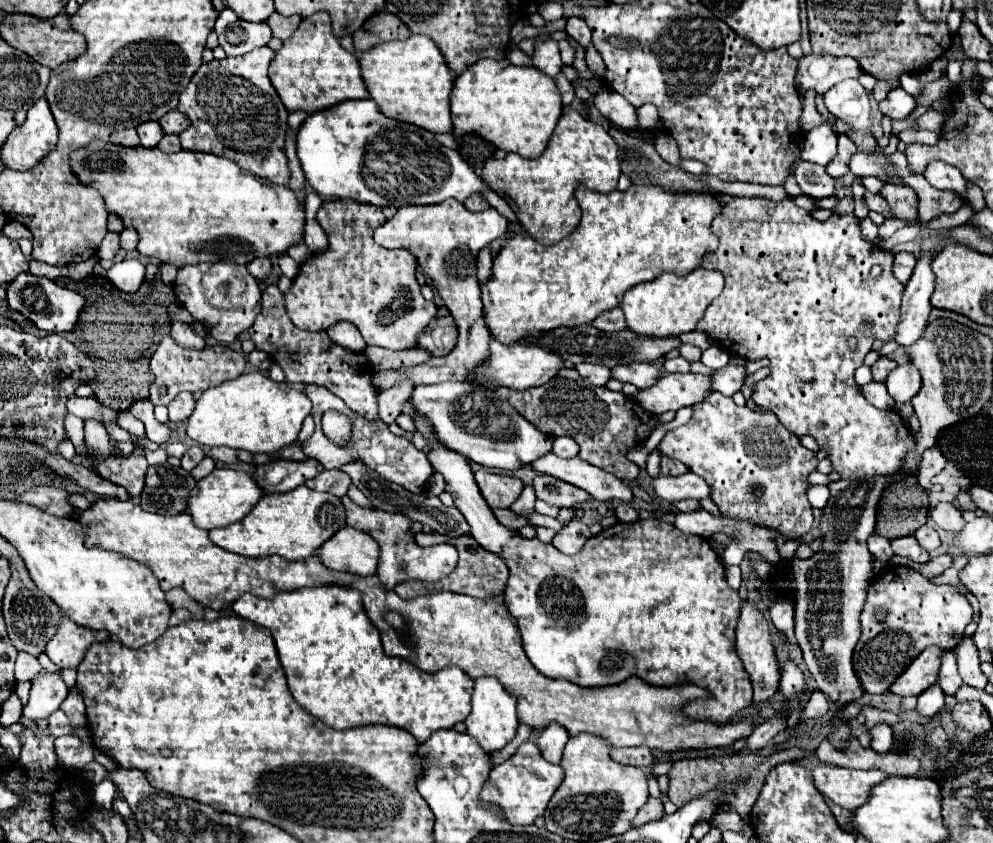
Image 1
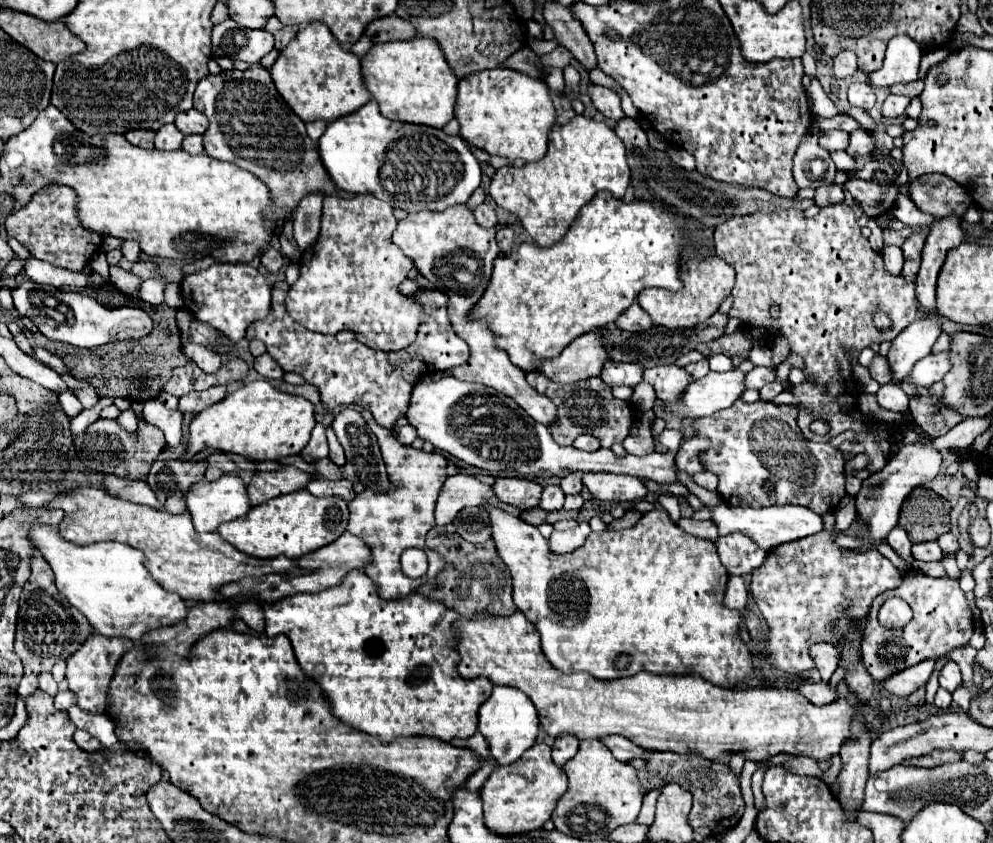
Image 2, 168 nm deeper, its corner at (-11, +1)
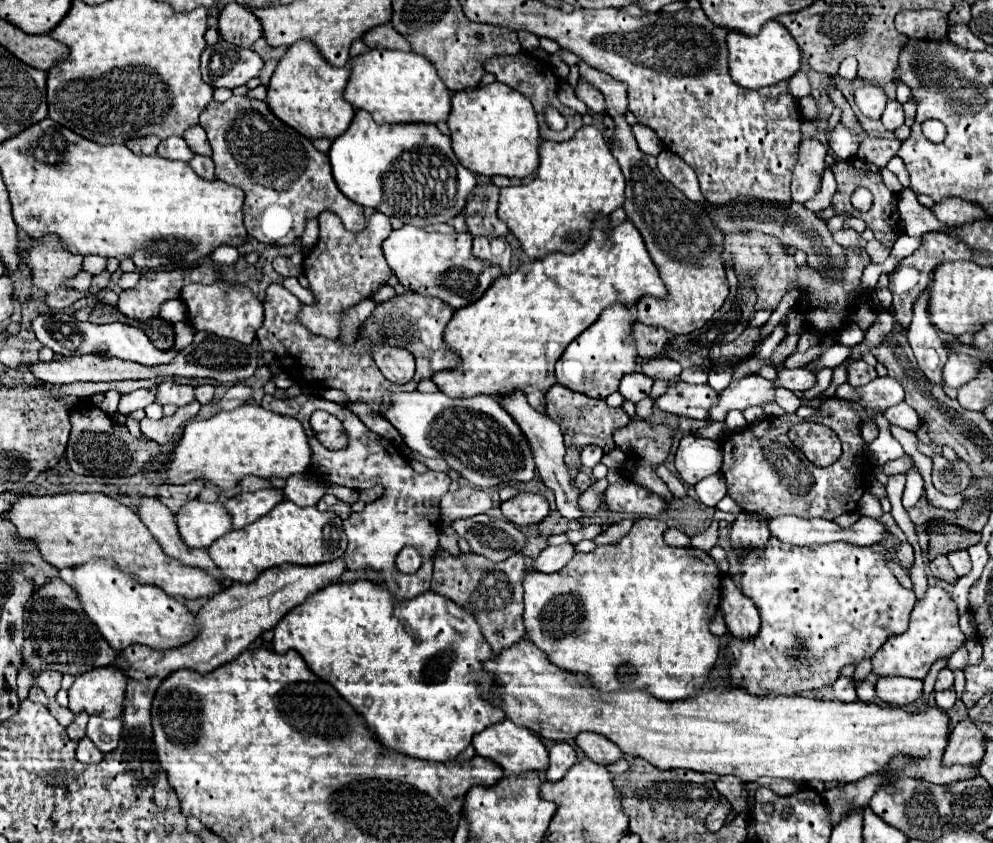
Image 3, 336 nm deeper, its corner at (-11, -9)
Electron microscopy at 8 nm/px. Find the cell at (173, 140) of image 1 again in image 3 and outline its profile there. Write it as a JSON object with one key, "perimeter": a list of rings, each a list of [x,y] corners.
{"perimeter":[[[195,154],[193,160],[189,162],[191,168],[205,180],[213,180],[215,174],[213,174],[213,160],[211,156],[201,156],[201,154]]]}

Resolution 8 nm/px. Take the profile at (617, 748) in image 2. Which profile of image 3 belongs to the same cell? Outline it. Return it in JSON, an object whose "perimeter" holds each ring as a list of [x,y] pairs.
{"perimeter":[[[581,732],[577,738],[575,738],[577,746],[591,758],[595,760],[597,764],[613,764],[617,760],[623,758],[623,752],[617,744],[613,744],[611,740],[599,736],[599,734],[593,734],[593,732]]]}

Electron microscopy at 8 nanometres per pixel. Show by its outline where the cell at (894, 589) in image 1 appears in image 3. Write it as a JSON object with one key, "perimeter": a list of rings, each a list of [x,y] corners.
{"perimeter":[[[929,586],[925,596],[917,600],[909,628],[901,636],[889,636],[887,642],[873,654],[873,674],[877,676],[907,676],[907,678],[919,678],[923,680],[937,660],[949,658],[957,648],[965,644],[965,636],[957,624],[959,612],[957,604],[951,598],[951,594],[941,586]]]}

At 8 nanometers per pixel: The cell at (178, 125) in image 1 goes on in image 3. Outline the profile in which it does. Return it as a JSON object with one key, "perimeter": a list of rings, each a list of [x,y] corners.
{"perimeter":[[[199,124],[187,128],[187,132],[183,134],[183,138],[185,138],[185,142],[189,144],[189,148],[191,148],[195,154],[211,156],[211,146],[209,146],[207,134],[205,134],[205,130],[203,130]]]}

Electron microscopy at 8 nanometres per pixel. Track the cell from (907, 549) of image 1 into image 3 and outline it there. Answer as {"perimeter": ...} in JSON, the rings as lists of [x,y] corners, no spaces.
{"perimeter":[[[937,556],[935,560],[931,560],[929,568],[931,568],[933,576],[937,576],[937,578],[943,578],[943,580],[947,580],[947,582],[955,582],[955,580],[957,580],[953,568],[951,568],[949,562],[947,562],[947,556]]]}

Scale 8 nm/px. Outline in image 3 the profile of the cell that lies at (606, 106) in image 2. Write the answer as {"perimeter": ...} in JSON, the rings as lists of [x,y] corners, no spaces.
{"perimeter":[[[579,82],[579,86],[575,88],[575,92],[577,92],[577,98],[579,98],[581,102],[585,102],[587,108],[593,110],[595,114],[605,114],[605,112],[607,112],[607,108],[605,108],[605,98],[603,98],[603,94],[601,94],[599,90],[591,88],[591,86],[585,84],[585,82]]]}

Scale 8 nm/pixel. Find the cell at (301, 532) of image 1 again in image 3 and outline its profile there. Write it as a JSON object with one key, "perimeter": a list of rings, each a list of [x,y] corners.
{"perimeter":[[[291,500],[279,502],[269,514],[251,522],[241,530],[231,530],[215,544],[211,544],[209,556],[219,566],[223,578],[235,582],[251,582],[263,570],[281,564],[301,564],[313,566],[341,558],[347,548],[347,536],[343,530],[343,520],[333,512],[319,512],[315,506],[301,508]]]}

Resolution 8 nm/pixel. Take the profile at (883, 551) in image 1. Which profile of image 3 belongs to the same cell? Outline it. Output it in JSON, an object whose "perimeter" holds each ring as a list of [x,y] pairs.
{"perimeter":[[[909,542],[899,544],[895,556],[897,556],[897,560],[899,560],[899,564],[901,564],[903,568],[907,568],[907,570],[911,568],[911,564],[913,564],[913,548],[911,548]]]}

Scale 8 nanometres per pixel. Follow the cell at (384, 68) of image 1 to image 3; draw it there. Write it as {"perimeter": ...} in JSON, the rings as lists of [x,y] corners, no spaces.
{"perimeter":[[[369,50],[353,58],[345,100],[357,110],[371,112],[377,124],[437,124],[451,112],[451,92],[425,56],[399,50]]]}

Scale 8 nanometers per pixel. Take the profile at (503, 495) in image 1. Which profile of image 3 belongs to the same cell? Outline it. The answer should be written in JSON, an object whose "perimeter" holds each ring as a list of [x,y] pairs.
{"perimeter":[[[519,492],[515,498],[501,504],[503,516],[519,526],[529,526],[541,522],[549,514],[549,502],[541,494]]]}

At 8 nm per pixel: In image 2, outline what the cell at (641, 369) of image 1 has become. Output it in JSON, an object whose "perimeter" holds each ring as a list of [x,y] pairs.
{"perimeter":[[[675,364],[647,368],[643,380],[655,388],[657,398],[663,402],[677,402],[679,394],[683,394],[683,390],[687,390],[687,386],[693,382],[691,374]]]}

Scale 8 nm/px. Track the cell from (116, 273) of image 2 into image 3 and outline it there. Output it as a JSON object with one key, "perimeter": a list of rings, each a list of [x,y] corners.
{"perimeter":[[[203,264],[191,270],[173,272],[147,272],[141,276],[135,288],[123,290],[119,294],[117,308],[121,314],[133,320],[149,320],[157,316],[159,304],[169,298],[179,298],[179,292],[189,282],[215,282],[217,276],[211,266]]]}

